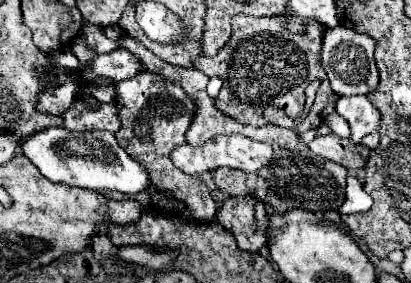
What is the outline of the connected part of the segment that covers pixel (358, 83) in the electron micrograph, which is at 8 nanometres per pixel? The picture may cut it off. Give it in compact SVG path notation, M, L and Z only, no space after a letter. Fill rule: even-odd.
M338 25L332 29L324 29L322 35L322 49L320 49L320 63L330 79L330 85L336 95L350 97L350 95L368 95L378 87L378 69L374 63L374 39L364 33L356 33L350 27Z

